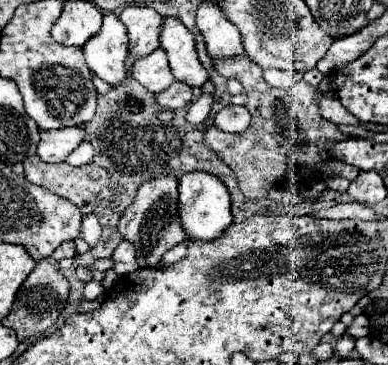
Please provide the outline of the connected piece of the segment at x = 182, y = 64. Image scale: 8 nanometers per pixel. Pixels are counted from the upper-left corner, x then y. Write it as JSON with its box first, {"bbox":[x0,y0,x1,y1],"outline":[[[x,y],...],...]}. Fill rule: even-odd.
{"bbox":[159,19,209,87],"outline":[[[165,19],[159,41],[169,55],[169,65],[177,81],[189,87],[203,87],[209,81],[209,73],[197,57],[193,35],[181,21]]]}

